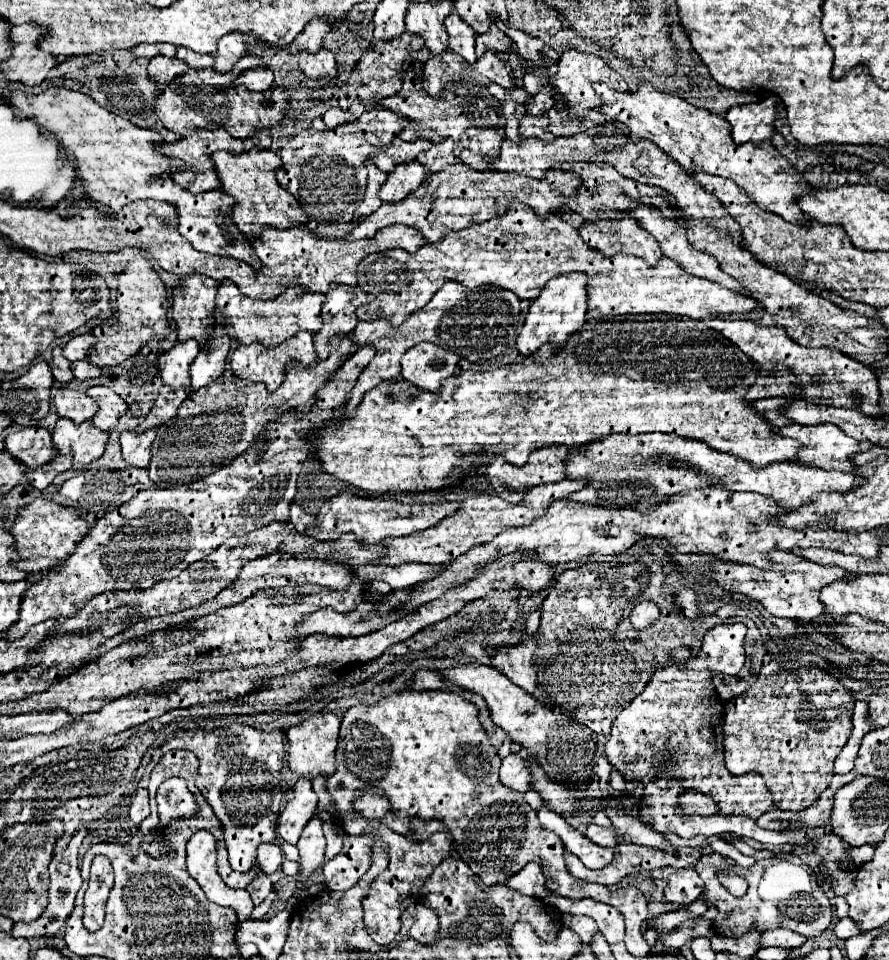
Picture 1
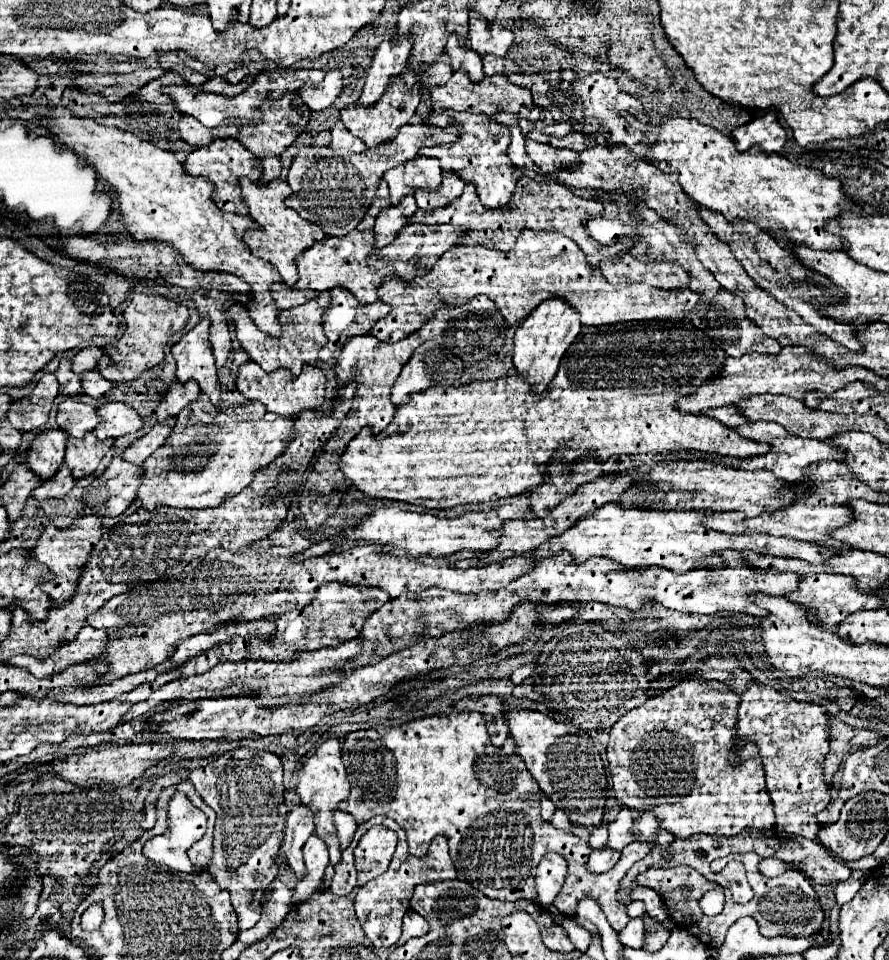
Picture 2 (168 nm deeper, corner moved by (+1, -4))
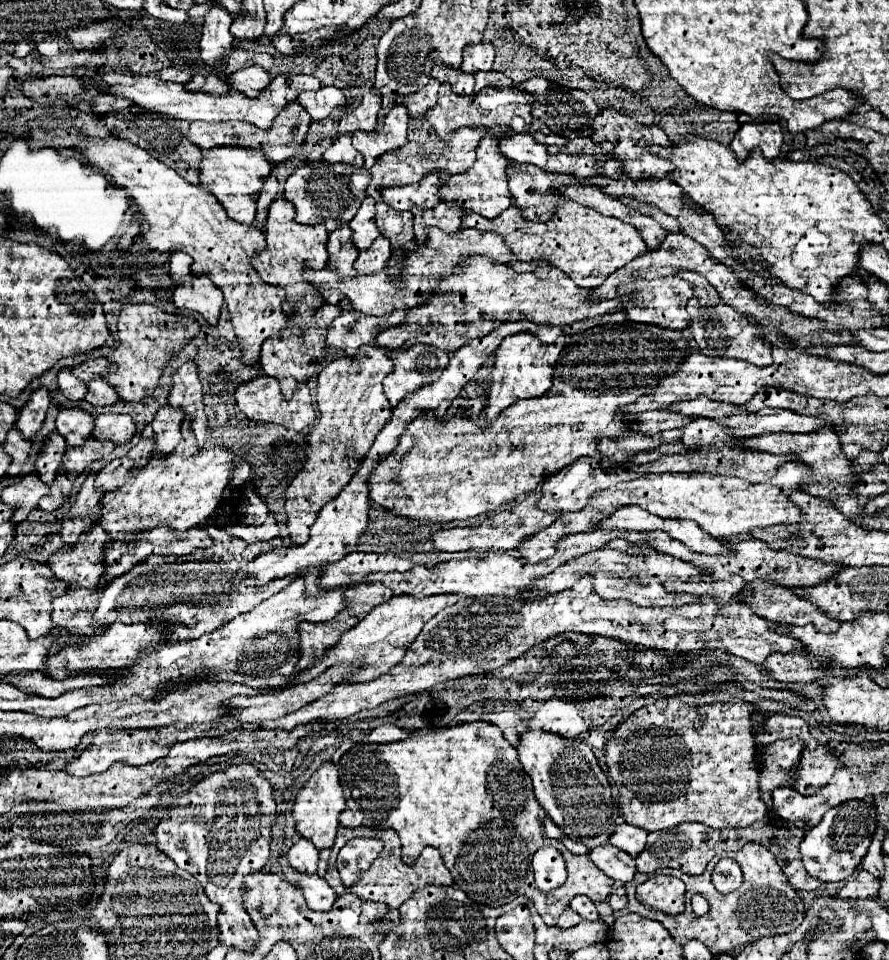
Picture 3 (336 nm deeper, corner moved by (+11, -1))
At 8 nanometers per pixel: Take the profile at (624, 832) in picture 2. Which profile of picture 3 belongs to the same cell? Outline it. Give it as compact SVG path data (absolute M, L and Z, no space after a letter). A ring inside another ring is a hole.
M623 822L623 824L615 826L615 832L609 836L609 844L625 850L627 854L631 854L635 858L645 848L645 838L647 838L645 830L633 828L631 824Z

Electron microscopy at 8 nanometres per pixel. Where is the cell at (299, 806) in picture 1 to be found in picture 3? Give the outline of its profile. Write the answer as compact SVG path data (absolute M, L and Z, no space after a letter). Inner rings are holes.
M281 854L279 864L281 864L281 870L283 870L285 880L291 882L291 884L297 884L303 890L305 900L307 900L307 906L311 910L329 910L333 906L337 894L325 882L325 878L321 878L317 874L305 876L303 872L293 872L293 868L289 868L289 864L287 864L287 854Z

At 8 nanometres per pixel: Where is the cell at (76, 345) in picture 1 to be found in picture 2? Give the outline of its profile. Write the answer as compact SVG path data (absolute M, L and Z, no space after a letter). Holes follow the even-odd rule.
M87 347L81 349L75 357L73 357L73 371L75 373L85 373L85 371L93 371L101 359L101 349L97 347Z

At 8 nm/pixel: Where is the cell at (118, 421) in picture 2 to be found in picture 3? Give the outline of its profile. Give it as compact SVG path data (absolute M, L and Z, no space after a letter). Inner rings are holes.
M99 414L95 418L93 438L109 440L113 444L125 444L133 438L135 424L129 414Z

